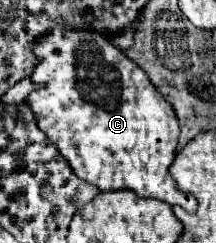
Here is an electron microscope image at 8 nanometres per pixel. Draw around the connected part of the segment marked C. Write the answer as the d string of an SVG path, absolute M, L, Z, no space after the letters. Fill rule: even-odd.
M53 29L45 37L33 41L33 55L37 65L33 67L31 81L41 85L41 93L31 93L25 105L33 111L39 129L57 145L59 153L67 159L77 177L97 185L101 191L131 189L139 197L151 197L169 205L181 205L187 211L197 207L193 195L181 193L169 175L169 165L175 159L175 147L179 137L177 115L173 107L153 89L153 83L145 77L139 65L133 65L121 49L117 49L109 35L93 29Z

